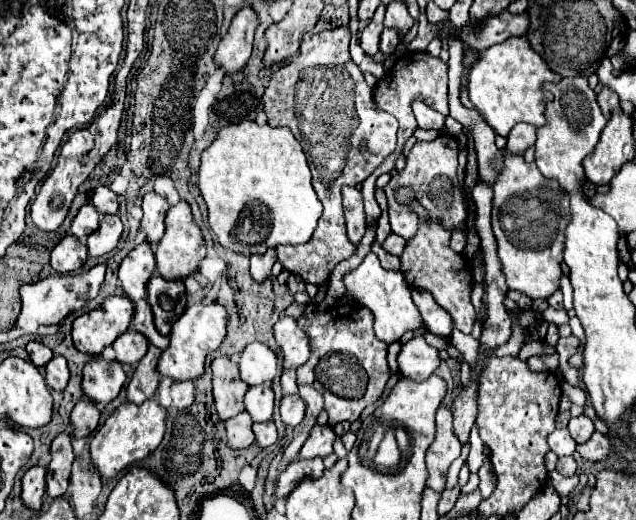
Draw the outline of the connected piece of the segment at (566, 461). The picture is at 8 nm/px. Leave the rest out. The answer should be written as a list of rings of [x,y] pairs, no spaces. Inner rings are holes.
[[[559,457],[559,461],[557,461],[557,471],[559,471],[561,475],[565,475],[565,477],[575,475],[575,471],[577,471],[575,459],[573,459],[573,457]]]

